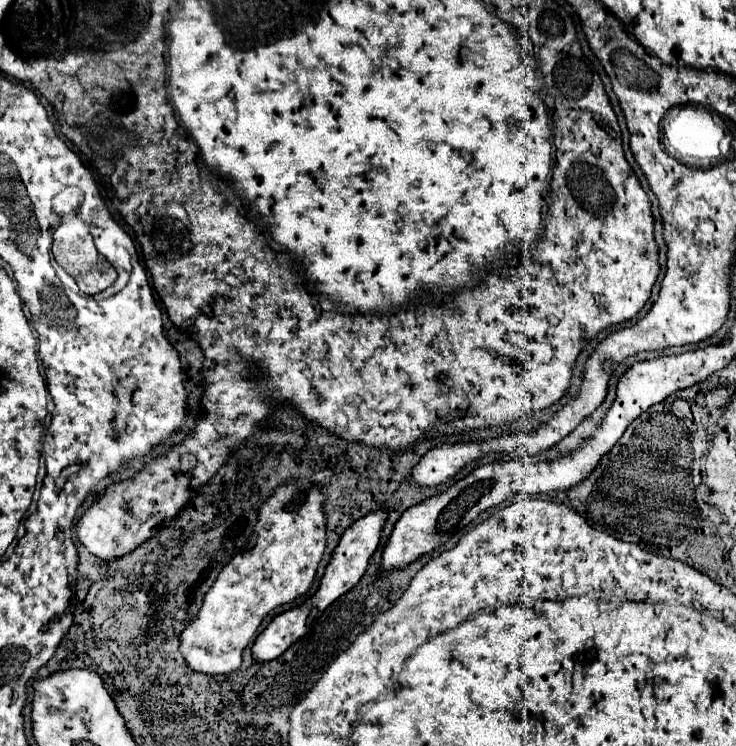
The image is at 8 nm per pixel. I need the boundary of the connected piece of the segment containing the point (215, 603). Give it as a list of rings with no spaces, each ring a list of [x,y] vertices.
[[[292,481],[290,485],[278,487],[276,493],[262,505],[258,523],[254,527],[256,545],[252,547],[252,551],[244,551],[232,557],[232,561],[220,571],[216,583],[204,595],[200,611],[180,635],[180,653],[188,669],[204,675],[232,673],[234,669],[240,667],[242,651],[254,637],[262,619],[272,609],[292,603],[294,599],[302,597],[310,589],[316,575],[316,567],[326,547],[326,521],[324,521],[322,503],[324,503],[324,497],[314,485],[306,485],[304,481]]]

